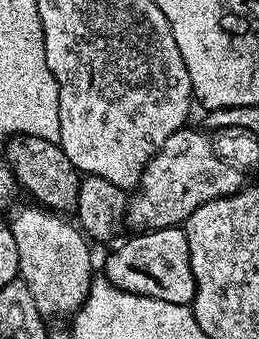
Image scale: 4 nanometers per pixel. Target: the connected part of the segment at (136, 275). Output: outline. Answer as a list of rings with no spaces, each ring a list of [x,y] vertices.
[[[183,226],[163,227],[131,237],[125,238],[119,244],[121,247],[105,261],[103,278],[126,293],[154,297],[174,305],[191,304],[196,295],[196,282],[194,269],[190,269],[190,245]]]

